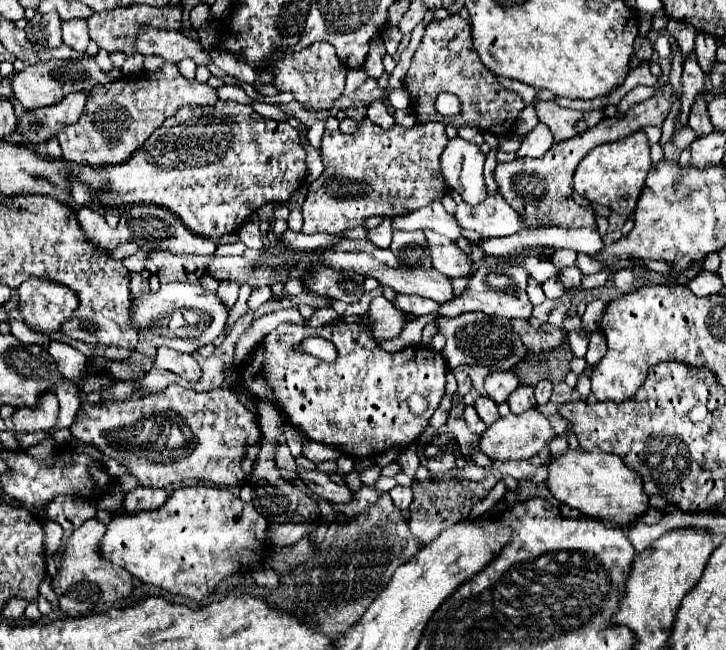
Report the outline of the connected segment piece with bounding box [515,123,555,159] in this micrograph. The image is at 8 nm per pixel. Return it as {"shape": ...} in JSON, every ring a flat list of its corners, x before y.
{"shape":[[537,123,537,127,525,135,515,157,517,159,519,157,541,157,553,147,553,143,555,143,555,139,553,139,549,127,543,123]]}

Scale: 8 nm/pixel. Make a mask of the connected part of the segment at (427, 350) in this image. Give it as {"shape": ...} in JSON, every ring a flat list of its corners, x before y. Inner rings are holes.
{"shape":[[283,323,269,335,265,335,263,343,255,347,249,357,249,365,241,371,241,385,255,399,267,399,275,403,283,415,287,415,297,429,301,429,309,439,323,445,337,445,345,455,353,459,375,457,389,449,401,447,401,453,423,433,429,425,431,415,439,407,445,395,445,371,447,363,441,353,435,355,431,347,415,345,405,347,397,353,387,353,373,339,369,329,359,325,343,325,345,329,337,331,337,361,325,363,307,353,297,353,293,347,303,341,307,335,313,335,315,329],[411,393,421,393,429,401,429,409,425,415,415,417,407,407,407,397]]}

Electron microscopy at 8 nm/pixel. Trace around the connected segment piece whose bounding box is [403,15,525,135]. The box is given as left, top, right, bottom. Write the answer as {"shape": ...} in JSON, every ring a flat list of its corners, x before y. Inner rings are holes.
{"shape":[[451,15,441,21,429,21,425,25,423,41,411,59,411,67,405,75,403,87,407,89,411,97,411,111,417,123,441,121,453,127,475,125,495,135,507,135,511,133,521,109,525,107,521,95,503,89,497,77,489,73,487,67,481,63,477,51,473,49,471,27,461,15],[443,91,453,93,461,99,461,105,463,105,461,115,443,117,441,113,437,113,435,99]]}

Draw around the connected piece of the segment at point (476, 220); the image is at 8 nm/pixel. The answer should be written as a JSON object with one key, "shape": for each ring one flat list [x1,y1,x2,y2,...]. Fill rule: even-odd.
{"shape":[[499,191,487,195,487,199,477,207,459,203,453,217,457,219,459,227,477,231,483,239,507,237,519,231,529,231,529,227,521,225,521,219,517,219,517,213,505,203]]}

